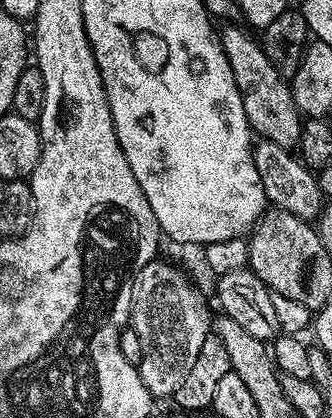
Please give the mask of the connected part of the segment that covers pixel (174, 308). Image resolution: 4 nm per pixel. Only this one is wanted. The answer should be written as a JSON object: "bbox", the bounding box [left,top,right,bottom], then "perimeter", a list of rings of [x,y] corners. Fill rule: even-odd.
{"bbox":[128,260,212,399],"perimeter":[[[162,260],[145,262],[134,276],[128,322],[129,328],[140,335],[138,374],[154,399],[173,398],[188,371],[192,371],[192,363],[196,363],[204,339],[212,333],[210,313],[197,287],[176,266]]]}

